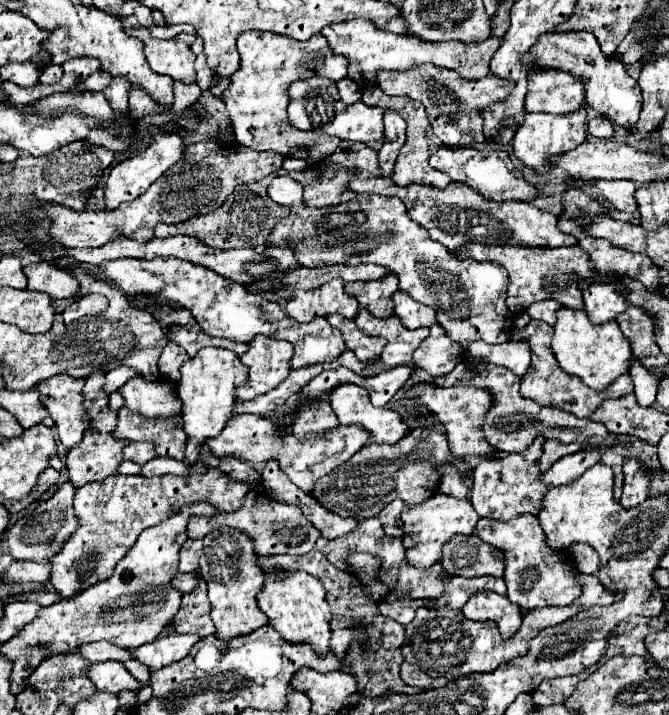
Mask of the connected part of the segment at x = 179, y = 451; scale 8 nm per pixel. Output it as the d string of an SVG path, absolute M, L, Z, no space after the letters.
M118 410L118 424L112 432L116 438L126 438L132 442L152 442L158 456L174 458L184 462L186 434L182 428L172 426L170 422L148 422L128 410Z

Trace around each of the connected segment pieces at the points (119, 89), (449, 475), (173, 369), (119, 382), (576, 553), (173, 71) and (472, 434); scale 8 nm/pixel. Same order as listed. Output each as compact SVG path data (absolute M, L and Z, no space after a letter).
M114 78L112 84L102 92L112 106L114 112L118 114L128 114L128 94L130 94L130 82L126 78Z
M444 466L442 468L442 478L440 478L438 490L448 494L448 496L454 496L454 498L464 498L468 494L468 488L460 478L458 468L454 468L454 466Z
M168 342L166 348L162 350L162 356L158 360L158 368L160 368L160 374L172 382L178 382L176 378L180 378L180 366L188 360L190 356L186 354L186 350L174 342Z
M116 368L112 372L106 372L106 376L104 376L104 392L110 394L110 392L118 390L120 386L124 386L124 382L128 382L134 376L136 374L132 374L132 370L128 370L128 368L120 368L120 370Z
M576 542L568 548L568 554L572 556L572 560L580 572L584 572L584 574L596 574L598 572L600 560L598 560L598 554L592 546Z
M134 16L124 18L122 26L128 36L134 36L144 42L144 54L146 54L146 60L154 72L166 74L166 76L180 80L184 84L194 82L196 54L190 48L192 42L196 40L194 36L182 32L170 40L158 40Z
M418 382L406 390L406 398L410 402L420 402L422 406L428 408L428 412L432 412L440 420L440 424L446 428L450 452L456 460L464 462L466 456L482 456L488 460L496 458L496 454L492 454L492 446L488 444L488 440L482 432L484 418L486 418L488 410L494 406L494 398L492 398L490 390L470 388L470 386L442 388L432 382Z

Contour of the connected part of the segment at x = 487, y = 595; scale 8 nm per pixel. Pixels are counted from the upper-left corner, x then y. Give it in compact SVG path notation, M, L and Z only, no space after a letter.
M490 590L476 592L462 608L462 614L470 620L494 620L504 638L514 634L520 628L522 612L516 604L508 602L506 596L500 596Z

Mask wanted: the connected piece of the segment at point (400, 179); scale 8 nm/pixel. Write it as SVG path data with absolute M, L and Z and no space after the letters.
M404 148L398 154L398 160L394 164L394 174L392 180L398 186L408 186L408 184L432 184L436 188L448 186L450 178L448 174L442 174L442 180L438 178L438 172L428 164L428 148L424 150L408 150Z

